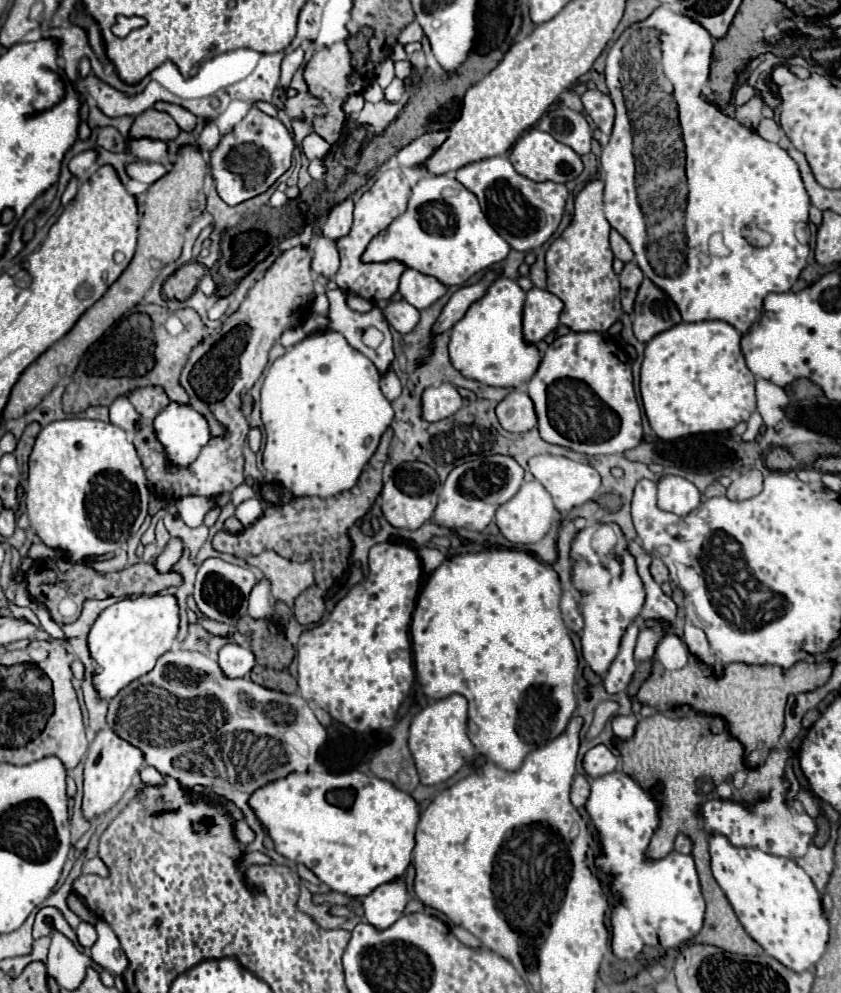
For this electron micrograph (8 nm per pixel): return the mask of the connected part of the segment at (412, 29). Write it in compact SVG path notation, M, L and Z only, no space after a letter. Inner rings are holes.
M410 22L410 24L400 32L398 42L400 42L402 46L406 46L406 44L410 44L410 42L420 42L422 36L424 36L424 30L420 28L420 24L418 24L418 22Z

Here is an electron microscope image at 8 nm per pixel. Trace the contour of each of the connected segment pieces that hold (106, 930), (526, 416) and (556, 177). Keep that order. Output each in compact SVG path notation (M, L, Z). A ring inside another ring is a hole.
M98 920L96 932L98 932L98 940L92 946L92 960L102 968L110 970L114 976L122 974L128 968L128 958L122 952L118 936L104 920Z
M524 390L510 392L496 408L496 416L508 432L528 432L538 424L532 398Z
M530 128L520 136L520 140L510 150L510 162L518 174L534 182L558 182L558 184L566 184L574 180L576 176L582 174L582 168L584 168L580 156L570 146L560 144L540 128Z

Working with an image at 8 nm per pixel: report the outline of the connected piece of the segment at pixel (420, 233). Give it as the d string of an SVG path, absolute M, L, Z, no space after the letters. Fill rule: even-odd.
M424 176L412 190L408 208L398 216L384 232L376 234L362 254L362 262L402 262L406 268L418 270L426 276L434 276L444 286L462 286L474 274L490 270L510 254L510 244L488 224L478 198L450 176ZM434 206L442 206L448 212L448 234L444 242L434 238ZM444 246L452 246L446 250Z

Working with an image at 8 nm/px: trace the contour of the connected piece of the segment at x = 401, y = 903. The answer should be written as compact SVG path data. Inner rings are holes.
M394 880L394 884L382 884L370 896L364 898L364 918L376 930L390 928L402 914L408 902L408 892L404 880Z

